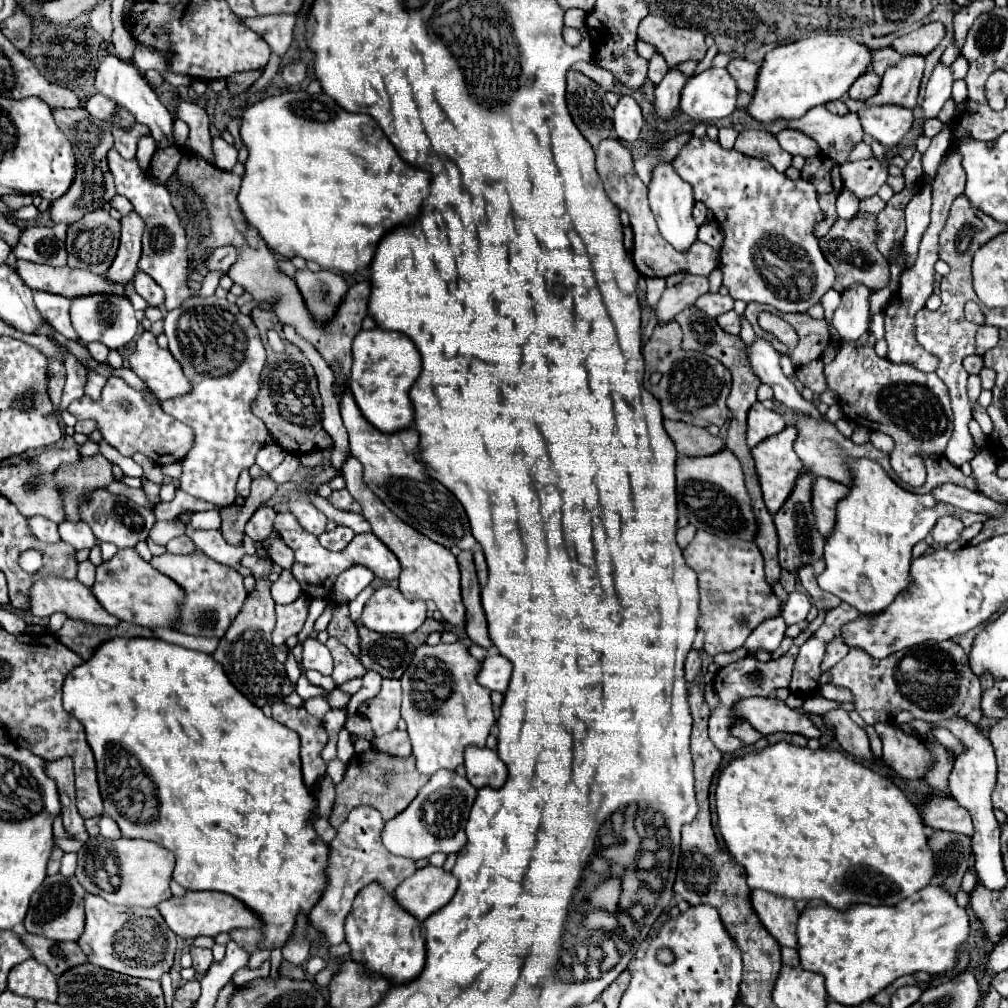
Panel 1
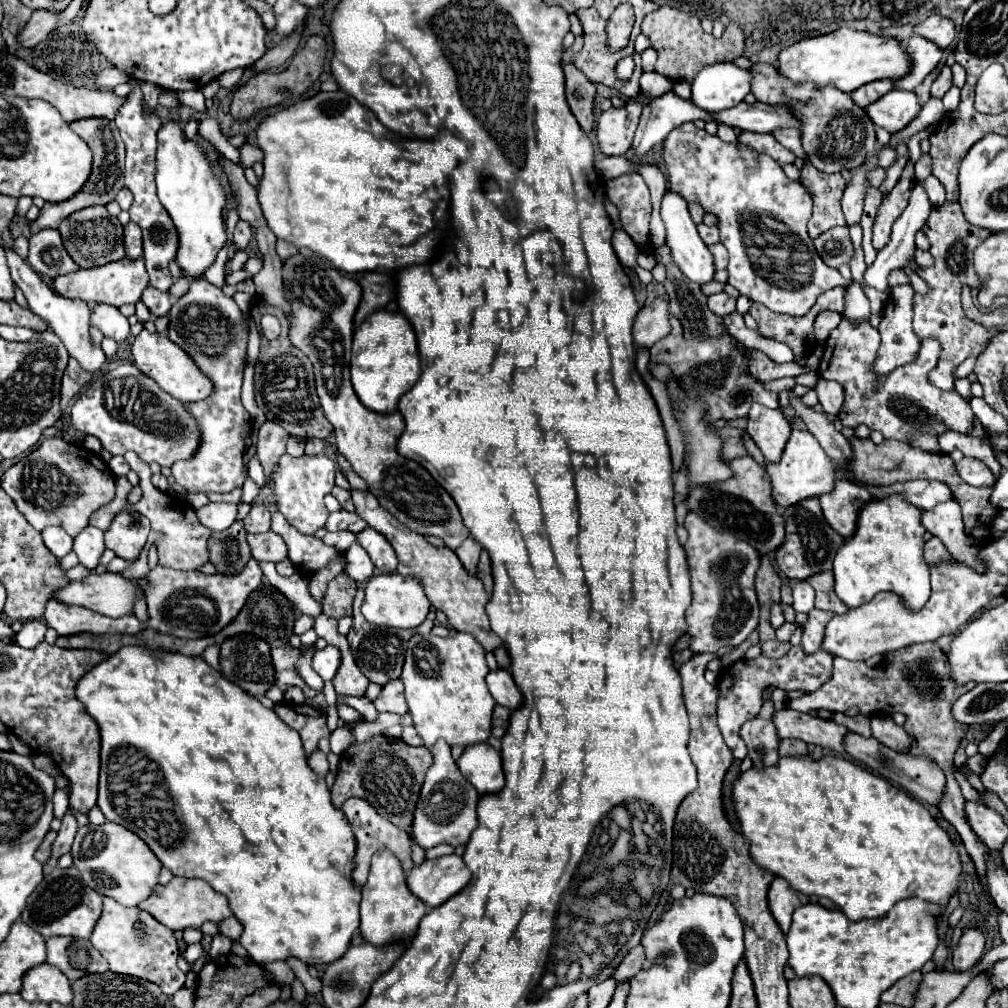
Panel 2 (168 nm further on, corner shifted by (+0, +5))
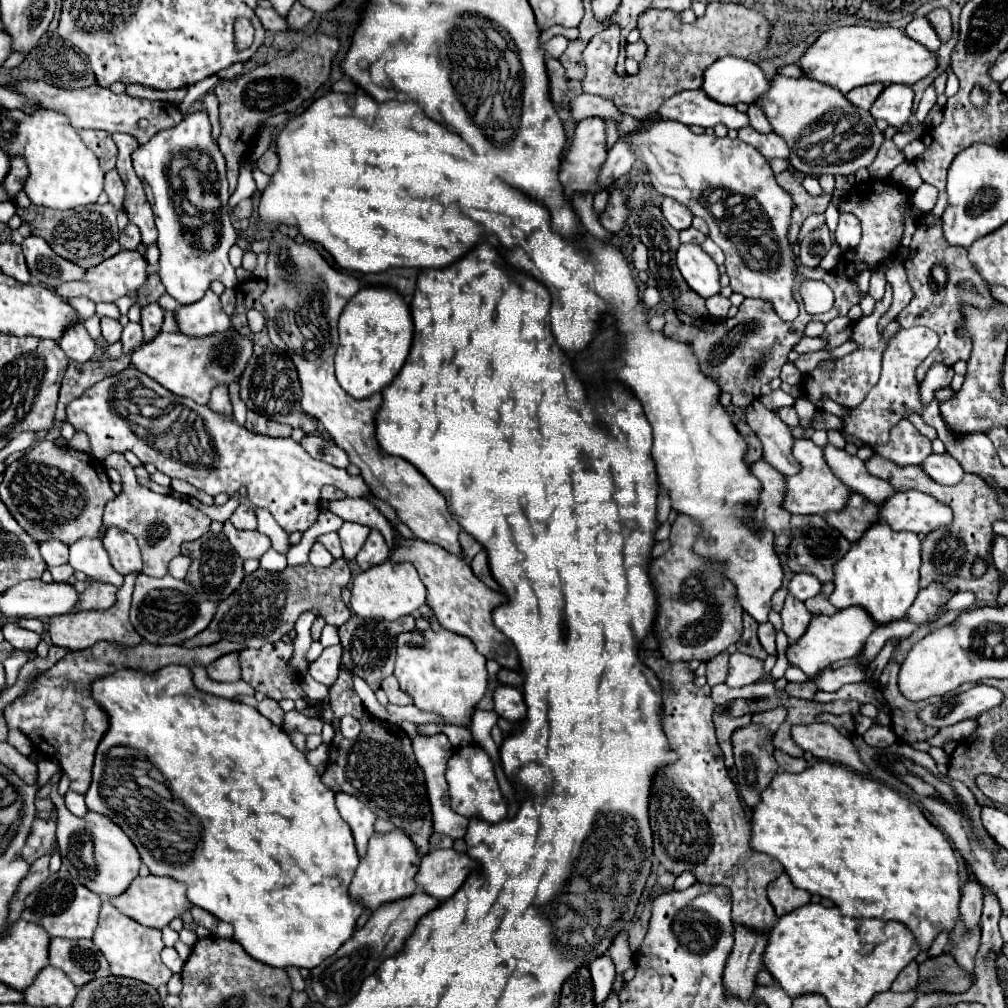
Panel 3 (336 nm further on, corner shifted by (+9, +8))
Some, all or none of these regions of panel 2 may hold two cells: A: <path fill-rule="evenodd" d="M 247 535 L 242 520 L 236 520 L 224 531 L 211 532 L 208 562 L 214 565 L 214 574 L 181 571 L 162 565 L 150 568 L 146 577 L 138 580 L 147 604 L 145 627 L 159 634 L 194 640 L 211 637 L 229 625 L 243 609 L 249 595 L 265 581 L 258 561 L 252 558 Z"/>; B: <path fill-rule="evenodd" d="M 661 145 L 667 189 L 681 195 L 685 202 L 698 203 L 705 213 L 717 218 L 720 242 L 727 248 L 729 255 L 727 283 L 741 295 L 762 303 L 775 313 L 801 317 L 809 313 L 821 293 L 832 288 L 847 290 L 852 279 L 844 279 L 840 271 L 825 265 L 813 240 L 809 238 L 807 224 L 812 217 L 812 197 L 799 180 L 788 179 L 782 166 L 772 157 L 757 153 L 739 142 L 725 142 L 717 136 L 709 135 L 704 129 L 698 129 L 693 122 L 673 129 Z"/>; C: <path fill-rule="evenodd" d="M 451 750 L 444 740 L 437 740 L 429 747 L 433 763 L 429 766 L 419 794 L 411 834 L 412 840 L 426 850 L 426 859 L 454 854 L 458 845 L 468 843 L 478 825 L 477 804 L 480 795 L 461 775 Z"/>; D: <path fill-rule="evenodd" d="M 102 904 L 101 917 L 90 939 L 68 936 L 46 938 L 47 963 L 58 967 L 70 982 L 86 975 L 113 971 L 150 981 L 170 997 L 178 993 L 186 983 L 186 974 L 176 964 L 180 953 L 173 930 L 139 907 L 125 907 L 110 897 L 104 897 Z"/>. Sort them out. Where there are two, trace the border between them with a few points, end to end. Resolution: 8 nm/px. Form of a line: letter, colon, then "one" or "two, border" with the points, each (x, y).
A: two, border (251, 557), (238, 573), (222, 575), (215, 571)
B: one
C: two, border (456, 847), (452, 844), (440, 843), (426, 850)
D: two, border (90, 939), (92, 946), (107, 962), (110, 970)

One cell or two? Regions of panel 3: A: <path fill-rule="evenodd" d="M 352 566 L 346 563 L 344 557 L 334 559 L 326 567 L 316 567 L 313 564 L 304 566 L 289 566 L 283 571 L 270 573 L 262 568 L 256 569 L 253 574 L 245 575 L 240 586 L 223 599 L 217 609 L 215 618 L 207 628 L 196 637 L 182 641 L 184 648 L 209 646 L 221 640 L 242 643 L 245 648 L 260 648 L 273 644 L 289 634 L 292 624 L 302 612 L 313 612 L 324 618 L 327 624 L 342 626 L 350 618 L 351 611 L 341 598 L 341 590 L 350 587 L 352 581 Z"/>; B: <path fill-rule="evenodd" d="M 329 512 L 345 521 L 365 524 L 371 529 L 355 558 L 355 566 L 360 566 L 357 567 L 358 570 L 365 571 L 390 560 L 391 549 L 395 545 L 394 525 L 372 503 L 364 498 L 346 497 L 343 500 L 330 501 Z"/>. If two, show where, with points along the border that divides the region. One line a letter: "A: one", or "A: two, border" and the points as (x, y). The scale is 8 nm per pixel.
A: one
B: two, border (371, 529), (375, 528), (381, 533), (390, 549)

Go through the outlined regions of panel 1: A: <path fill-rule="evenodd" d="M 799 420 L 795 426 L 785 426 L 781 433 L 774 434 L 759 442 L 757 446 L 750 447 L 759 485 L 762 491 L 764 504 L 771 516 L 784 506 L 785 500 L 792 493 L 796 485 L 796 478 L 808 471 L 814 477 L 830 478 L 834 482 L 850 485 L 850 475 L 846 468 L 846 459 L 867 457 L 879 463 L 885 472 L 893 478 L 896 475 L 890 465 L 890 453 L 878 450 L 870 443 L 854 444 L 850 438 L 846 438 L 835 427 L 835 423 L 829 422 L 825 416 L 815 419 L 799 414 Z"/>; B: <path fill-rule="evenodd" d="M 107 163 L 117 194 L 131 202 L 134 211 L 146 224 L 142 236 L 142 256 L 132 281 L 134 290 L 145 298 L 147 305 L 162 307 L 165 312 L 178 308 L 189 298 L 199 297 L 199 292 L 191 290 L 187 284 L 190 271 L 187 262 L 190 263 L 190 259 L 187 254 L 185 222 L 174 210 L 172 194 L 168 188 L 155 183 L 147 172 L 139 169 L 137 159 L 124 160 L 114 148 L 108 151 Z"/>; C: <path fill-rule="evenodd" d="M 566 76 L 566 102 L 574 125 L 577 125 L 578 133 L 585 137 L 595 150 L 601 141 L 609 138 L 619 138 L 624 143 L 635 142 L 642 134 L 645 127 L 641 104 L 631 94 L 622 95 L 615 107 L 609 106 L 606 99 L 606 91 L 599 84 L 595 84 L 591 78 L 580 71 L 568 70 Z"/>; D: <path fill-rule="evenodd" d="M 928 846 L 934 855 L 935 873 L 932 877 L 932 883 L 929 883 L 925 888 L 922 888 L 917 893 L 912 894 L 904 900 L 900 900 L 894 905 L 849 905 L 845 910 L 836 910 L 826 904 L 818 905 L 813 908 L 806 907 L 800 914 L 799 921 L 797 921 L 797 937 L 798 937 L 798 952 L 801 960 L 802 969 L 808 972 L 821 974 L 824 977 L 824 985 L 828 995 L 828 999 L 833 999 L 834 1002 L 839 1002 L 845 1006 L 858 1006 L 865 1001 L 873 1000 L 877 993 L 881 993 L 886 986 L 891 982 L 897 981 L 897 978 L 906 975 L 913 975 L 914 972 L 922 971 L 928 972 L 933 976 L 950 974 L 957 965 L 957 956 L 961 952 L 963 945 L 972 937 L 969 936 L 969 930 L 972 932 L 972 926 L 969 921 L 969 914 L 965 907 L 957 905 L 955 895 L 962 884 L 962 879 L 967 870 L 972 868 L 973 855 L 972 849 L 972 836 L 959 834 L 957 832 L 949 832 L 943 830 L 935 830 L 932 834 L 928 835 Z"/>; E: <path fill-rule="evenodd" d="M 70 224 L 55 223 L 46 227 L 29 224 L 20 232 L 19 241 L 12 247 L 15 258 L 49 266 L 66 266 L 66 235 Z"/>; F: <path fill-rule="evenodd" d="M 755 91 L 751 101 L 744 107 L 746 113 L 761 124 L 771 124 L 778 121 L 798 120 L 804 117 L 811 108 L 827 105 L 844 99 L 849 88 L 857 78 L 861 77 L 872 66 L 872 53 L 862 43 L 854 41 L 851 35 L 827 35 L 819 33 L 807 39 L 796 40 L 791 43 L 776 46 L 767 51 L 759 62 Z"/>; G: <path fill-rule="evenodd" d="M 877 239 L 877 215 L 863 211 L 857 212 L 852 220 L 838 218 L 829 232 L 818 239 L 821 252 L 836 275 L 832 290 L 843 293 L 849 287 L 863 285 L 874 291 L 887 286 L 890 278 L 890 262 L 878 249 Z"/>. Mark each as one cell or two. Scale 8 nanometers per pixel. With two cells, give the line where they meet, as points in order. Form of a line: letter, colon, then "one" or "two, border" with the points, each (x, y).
A: two, border (795, 425), (796, 437), (792, 446), (806, 470)
B: two, border (138, 270), (142, 269), (162, 290), (164, 298), (162, 306)
C: two, border (614, 107), (611, 122), (616, 137)
D: two, border (932, 884), (939, 884), (954, 895)
E: one
F: one
G: one

